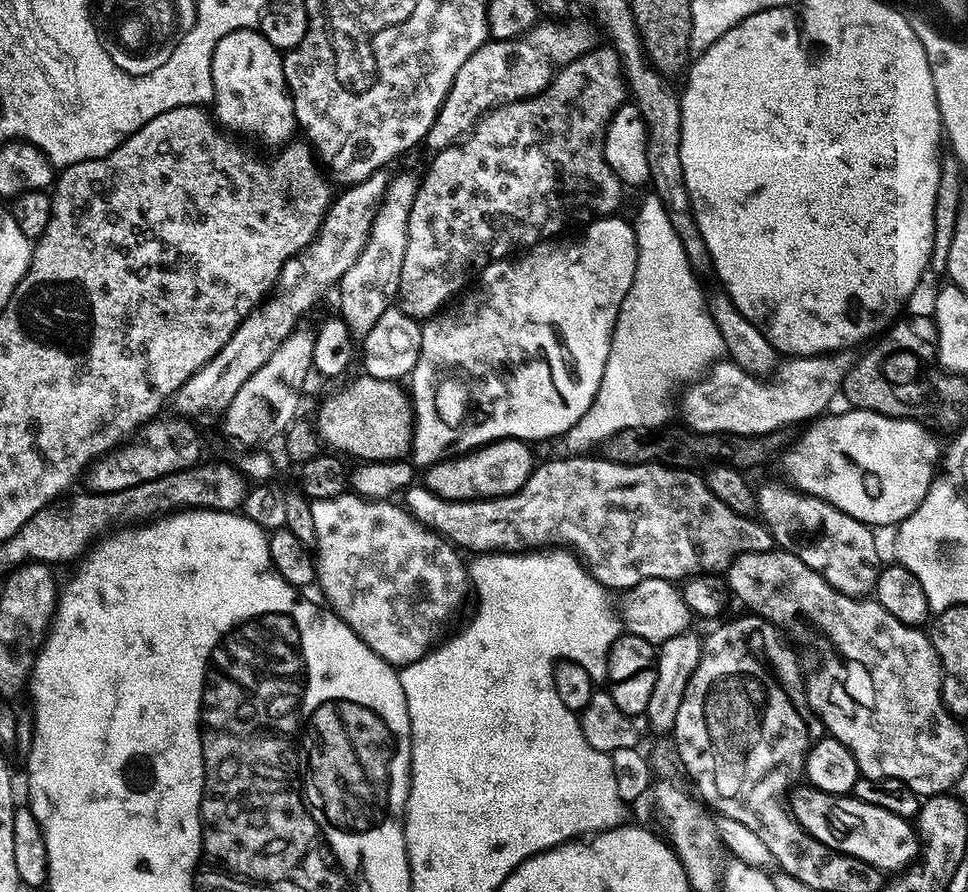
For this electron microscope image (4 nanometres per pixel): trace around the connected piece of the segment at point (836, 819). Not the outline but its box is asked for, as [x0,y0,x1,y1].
[790,786,922,874]

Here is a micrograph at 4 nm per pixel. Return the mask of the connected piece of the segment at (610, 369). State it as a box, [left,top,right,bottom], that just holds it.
[558,194,725,457]

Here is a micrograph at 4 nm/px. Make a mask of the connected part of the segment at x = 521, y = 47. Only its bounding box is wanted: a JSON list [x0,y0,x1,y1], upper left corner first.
[426,22,598,154]

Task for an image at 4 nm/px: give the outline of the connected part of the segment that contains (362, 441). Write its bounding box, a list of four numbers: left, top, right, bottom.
[314,374,414,462]

